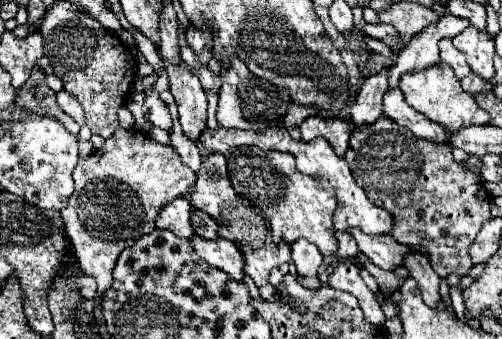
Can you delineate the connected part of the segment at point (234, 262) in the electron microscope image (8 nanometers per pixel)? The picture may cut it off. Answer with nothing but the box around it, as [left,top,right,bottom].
[192,236,244,282]

